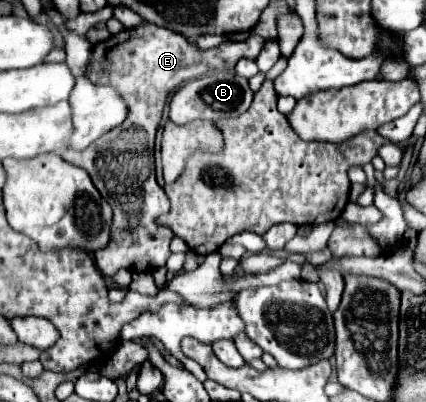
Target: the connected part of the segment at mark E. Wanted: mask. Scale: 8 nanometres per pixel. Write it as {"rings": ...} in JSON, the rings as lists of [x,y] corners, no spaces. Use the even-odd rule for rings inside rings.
{"rings":[[[144,23],[134,29],[124,29],[92,47],[86,71],[90,81],[96,85],[112,85],[124,97],[128,117],[120,127],[94,141],[90,149],[84,149],[82,153],[64,149],[60,155],[68,163],[88,171],[92,183],[114,211],[110,245],[96,251],[96,265],[102,275],[112,277],[118,269],[154,271],[166,265],[166,259],[170,257],[170,239],[174,233],[158,223],[158,217],[170,211],[170,201],[154,175],[154,135],[166,97],[184,85],[184,81],[196,79],[212,69],[234,69],[242,57],[256,59],[262,45],[264,39],[252,33],[246,41],[230,41],[230,45],[222,43],[220,47],[202,51],[194,47],[188,37],[172,29]]]}

